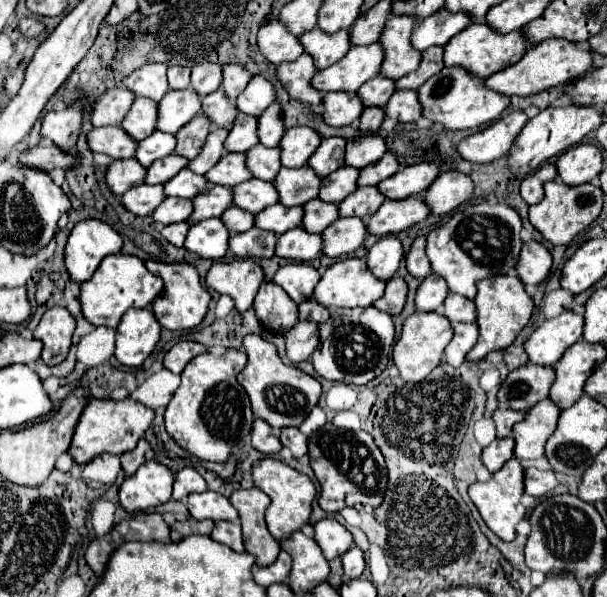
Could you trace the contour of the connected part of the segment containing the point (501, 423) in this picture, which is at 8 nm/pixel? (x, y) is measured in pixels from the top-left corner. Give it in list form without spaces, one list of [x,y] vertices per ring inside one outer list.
[[[500,407],[494,411],[492,419],[496,423],[496,437],[508,437],[510,431],[512,431],[512,425],[522,421],[526,413],[522,411],[512,411],[512,409],[506,409],[506,407]]]

